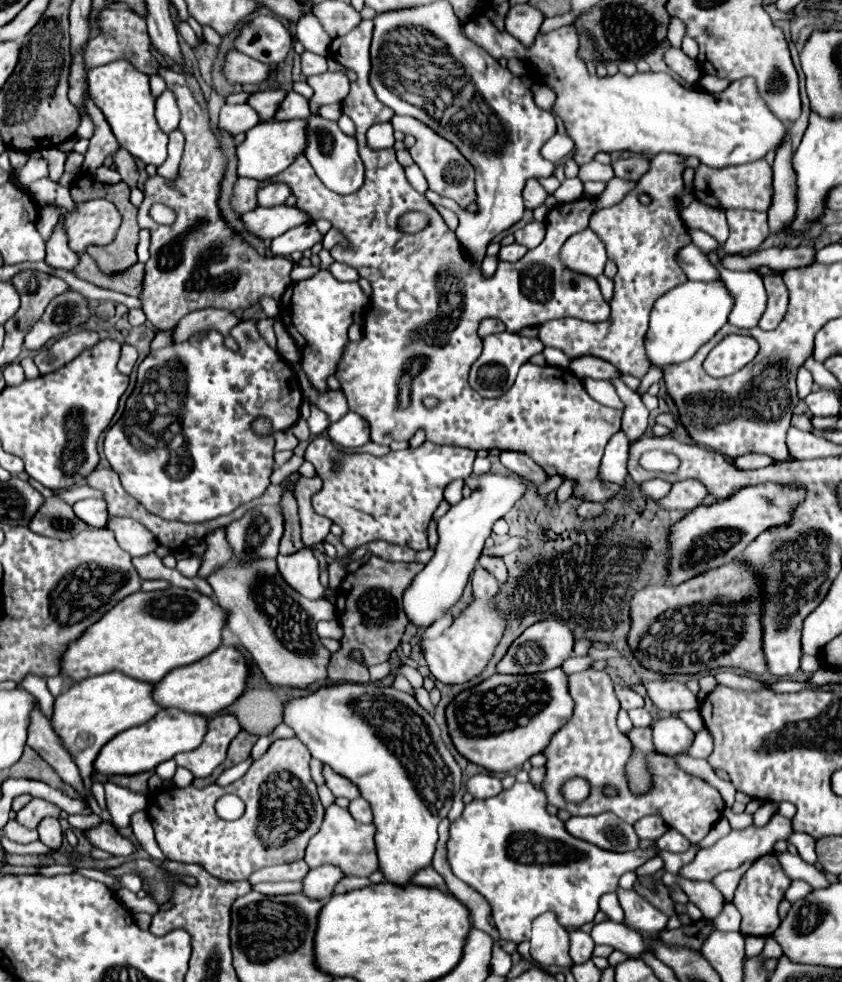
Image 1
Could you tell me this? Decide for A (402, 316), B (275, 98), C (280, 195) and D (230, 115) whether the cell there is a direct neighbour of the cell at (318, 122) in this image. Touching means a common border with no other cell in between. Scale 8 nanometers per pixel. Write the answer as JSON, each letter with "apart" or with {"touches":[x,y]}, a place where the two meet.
{"A":{"touches":[330,188]},"B":"apart","C":"apart","D":"apart"}

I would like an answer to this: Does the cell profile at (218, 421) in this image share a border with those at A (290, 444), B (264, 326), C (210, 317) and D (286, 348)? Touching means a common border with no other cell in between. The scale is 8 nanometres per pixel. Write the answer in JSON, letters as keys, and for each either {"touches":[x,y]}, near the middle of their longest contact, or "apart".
{"A":{"touches":[274,442]},"B":{"touches":[264,338]},"C":{"touches":[220,333]},"D":{"touches":[283,357]}}

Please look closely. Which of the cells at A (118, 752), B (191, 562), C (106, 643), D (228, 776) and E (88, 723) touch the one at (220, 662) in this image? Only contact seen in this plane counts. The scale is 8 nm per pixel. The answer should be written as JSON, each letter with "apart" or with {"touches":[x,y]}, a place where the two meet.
{"A":{"touches":[187,712]},"B":"apart","C":{"touches":[191,663]},"D":"apart","E":{"touches":[154,698]}}

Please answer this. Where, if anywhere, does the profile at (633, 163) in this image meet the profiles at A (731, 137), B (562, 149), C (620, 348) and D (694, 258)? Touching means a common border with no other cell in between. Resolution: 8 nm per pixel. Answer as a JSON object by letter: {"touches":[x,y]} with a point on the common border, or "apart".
{"A":{"touches":[643,155]},"B":"apart","C":{"touches":[648,170]},"D":"apart"}

